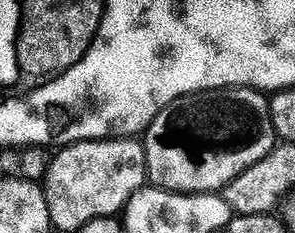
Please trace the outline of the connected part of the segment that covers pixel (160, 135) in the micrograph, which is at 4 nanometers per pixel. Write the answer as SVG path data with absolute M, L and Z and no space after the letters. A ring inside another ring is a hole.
M223 87L221 91L197 91L195 95L181 95L150 122L144 132L144 146L146 173L155 188L184 195L221 192L249 167L268 158L275 148L270 99L252 87ZM186 107L202 107L202 116L198 119L197 113L186 111Z

